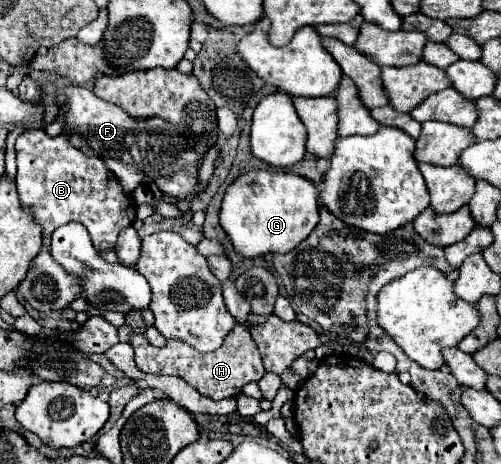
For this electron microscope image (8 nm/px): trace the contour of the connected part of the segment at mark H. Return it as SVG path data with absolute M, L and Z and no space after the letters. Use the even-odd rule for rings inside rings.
M131 310L125 315L125 320L126 324L134 330L129 343L134 347L136 365L142 373L184 377L184 381L190 383L204 397L210 397L216 401L226 399L226 397L236 397L236 395L240 395L240 389L246 383L252 383L252 381L258 383L266 373L266 369L262 365L260 351L250 335L250 331L244 325L236 325L228 333L228 337L224 337L224 345L220 349L210 351L210 353L200 353L200 351L192 349L190 345L186 345L184 341L168 341L166 347L150 345L143 335L146 326L143 323L140 310ZM182 371L184 371L184 375L180 375Z

